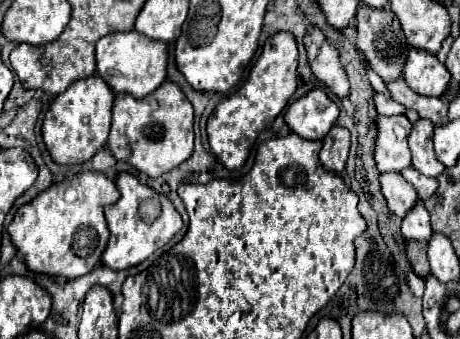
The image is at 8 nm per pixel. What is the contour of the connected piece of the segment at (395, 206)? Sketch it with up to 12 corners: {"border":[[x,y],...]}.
{"border":[[382,174],[390,212],[404,218],[416,206],[416,190],[400,174]]}

